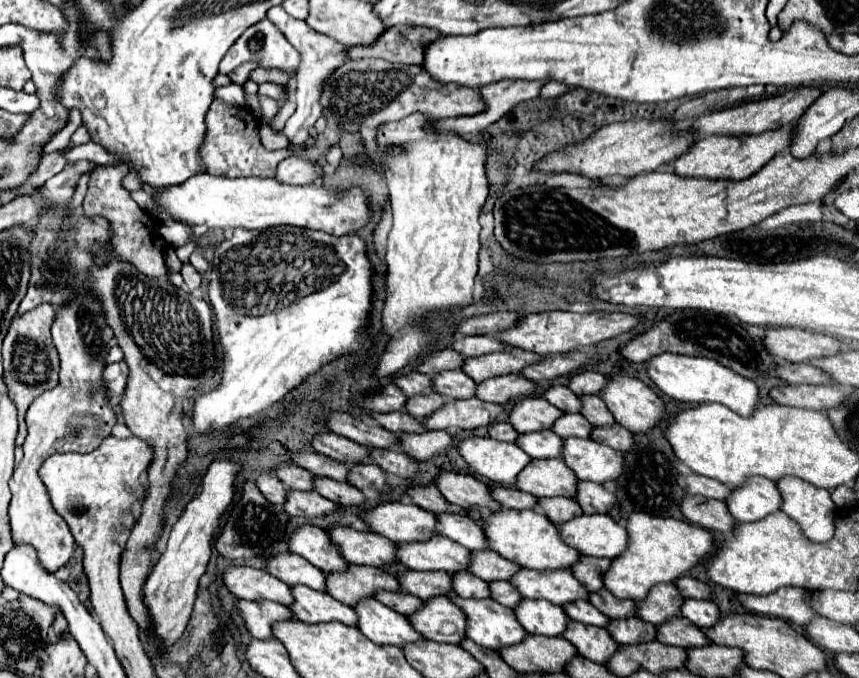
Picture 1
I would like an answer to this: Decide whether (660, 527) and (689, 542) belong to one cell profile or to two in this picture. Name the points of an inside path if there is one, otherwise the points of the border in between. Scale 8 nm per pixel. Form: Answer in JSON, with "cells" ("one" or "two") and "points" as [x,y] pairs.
{"cells":"one","points":[[675,535]]}

